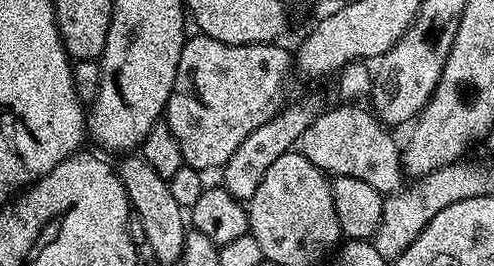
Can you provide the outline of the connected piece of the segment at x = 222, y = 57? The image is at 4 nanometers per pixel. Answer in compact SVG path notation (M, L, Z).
M202 34L187 38L181 50L176 80L168 98L165 123L177 138L186 167L208 170L222 169L233 158L233 150L253 134L257 126L265 126L284 107L283 95L287 92L287 75L293 72L293 56L282 48L282 43L269 44L226 44Z

